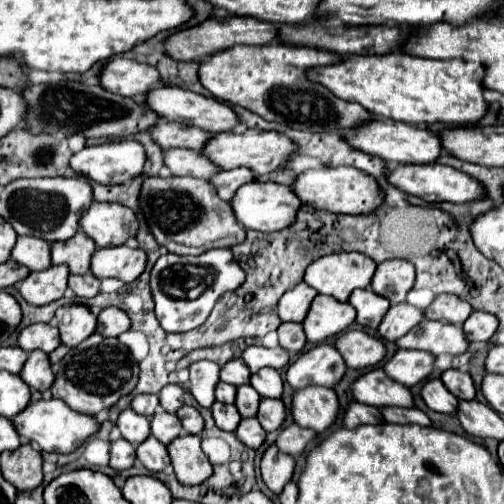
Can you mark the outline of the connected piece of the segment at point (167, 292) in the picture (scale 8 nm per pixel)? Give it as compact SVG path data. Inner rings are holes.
M211 249L197 257L181 257L165 253L151 269L151 293L155 299L155 313L167 333L185 333L205 323L215 303L227 289L239 289L245 273L229 249Z

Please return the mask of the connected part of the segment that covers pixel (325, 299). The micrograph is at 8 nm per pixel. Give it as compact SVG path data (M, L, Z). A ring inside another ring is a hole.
M317 295L303 321L307 341L317 345L329 337L343 333L355 321L351 303L341 303L329 295Z

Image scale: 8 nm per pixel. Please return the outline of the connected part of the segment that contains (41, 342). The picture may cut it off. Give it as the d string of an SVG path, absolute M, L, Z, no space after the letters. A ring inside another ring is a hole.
M35 323L25 327L19 333L19 347L27 353L41 349L43 353L51 353L61 345L59 329L51 323Z

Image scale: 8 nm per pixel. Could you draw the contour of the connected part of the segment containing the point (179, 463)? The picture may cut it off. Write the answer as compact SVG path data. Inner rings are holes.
M183 433L167 445L175 475L183 485L201 485L213 475L213 467L201 449L199 435Z

